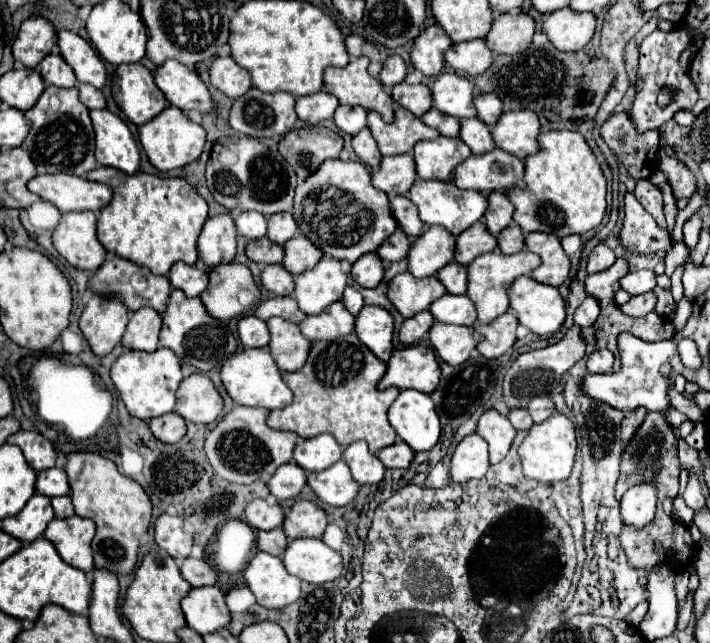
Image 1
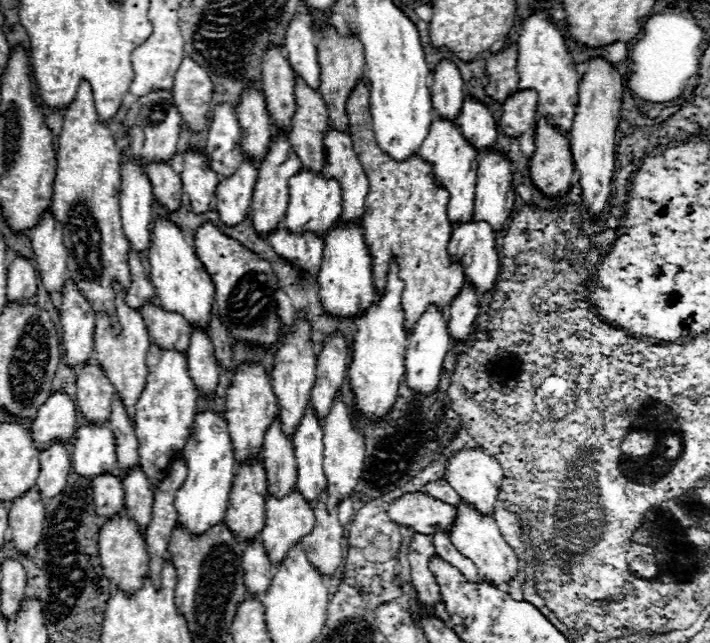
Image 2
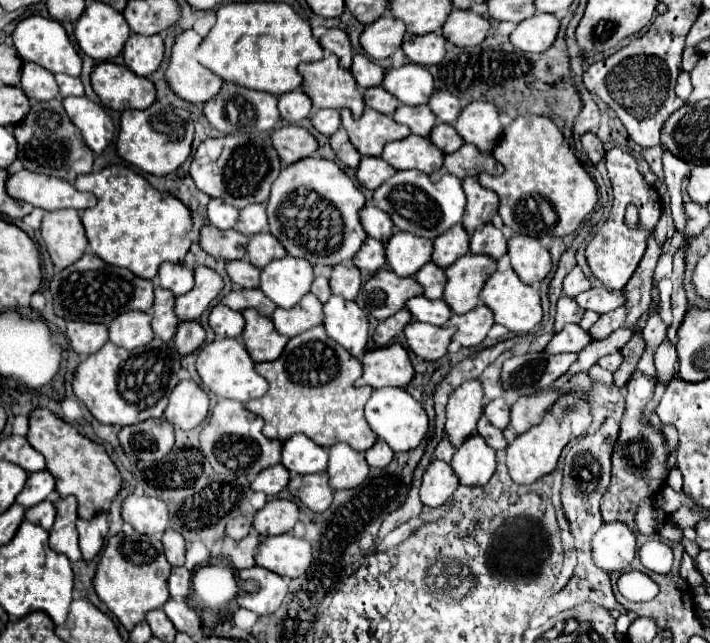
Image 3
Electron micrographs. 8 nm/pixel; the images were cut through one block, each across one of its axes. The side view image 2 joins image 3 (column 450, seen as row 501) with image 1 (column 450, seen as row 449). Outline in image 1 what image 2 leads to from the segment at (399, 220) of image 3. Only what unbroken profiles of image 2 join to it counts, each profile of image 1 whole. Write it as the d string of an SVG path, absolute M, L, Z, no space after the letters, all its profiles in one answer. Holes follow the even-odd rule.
M416 180L408 194L410 194L410 200L418 206L418 212L424 224L428 226L440 224L454 236L462 234L474 222L482 220L482 216L486 214L486 204L488 204L486 196L480 192L462 192L456 184L446 184L438 180Z

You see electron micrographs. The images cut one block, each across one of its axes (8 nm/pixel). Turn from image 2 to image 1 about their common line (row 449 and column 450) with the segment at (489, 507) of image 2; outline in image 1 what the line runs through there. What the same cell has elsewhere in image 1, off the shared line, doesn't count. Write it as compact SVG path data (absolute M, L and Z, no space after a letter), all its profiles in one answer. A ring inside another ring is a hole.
M478 434L466 436L452 456L452 468L450 468L450 480L452 482L466 482L466 480L478 480L484 478L490 468L490 454L486 448L486 440L482 440Z

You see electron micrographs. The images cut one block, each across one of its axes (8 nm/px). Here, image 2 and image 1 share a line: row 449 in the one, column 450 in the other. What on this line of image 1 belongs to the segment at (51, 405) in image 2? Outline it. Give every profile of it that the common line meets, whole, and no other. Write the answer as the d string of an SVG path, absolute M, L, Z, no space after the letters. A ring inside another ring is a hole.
M428 26L412 46L410 60L414 68L424 76L438 76L438 72L442 72L446 66L446 60L442 60L442 52L446 52L450 44L452 40L446 36L446 32L442 32L442 26Z

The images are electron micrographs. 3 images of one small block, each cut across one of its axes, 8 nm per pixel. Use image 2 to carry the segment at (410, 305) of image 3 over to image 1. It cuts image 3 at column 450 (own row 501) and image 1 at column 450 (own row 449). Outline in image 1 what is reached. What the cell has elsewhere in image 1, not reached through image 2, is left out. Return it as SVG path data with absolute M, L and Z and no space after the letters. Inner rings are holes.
M444 294L436 302L432 302L430 312L438 322L464 324L464 326L474 326L476 322L476 308L468 296ZM458 318L464 318L464 320L458 320Z

